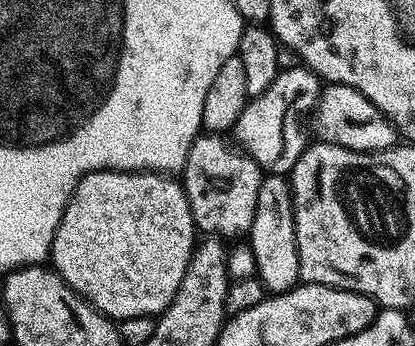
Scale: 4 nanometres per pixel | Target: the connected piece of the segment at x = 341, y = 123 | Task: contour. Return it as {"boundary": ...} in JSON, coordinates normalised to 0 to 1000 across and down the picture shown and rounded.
{"boundary":[[[783,243],[771,263],[771,289],[757,306],[757,329],[752,361],[761,370],[761,384],[773,410],[793,419],[822,419],[836,431],[851,431],[865,442],[901,442],[918,431],[940,431],[957,416],[959,387],[952,367],[928,344],[911,321],[911,309],[901,309],[901,298],[892,298],[892,286],[882,286],[882,275],[872,275],[853,251],[841,246],[802,246]]]}

